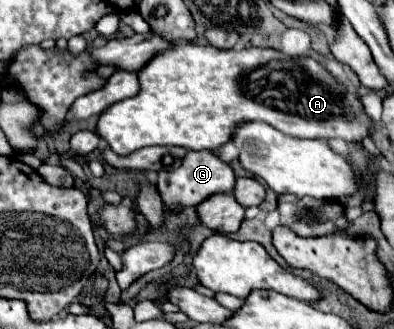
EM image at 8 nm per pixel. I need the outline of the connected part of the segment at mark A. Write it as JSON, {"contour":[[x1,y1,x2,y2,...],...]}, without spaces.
{"contour":[[176,43,174,47,154,55,140,71,140,93,110,105,96,123,96,133,108,141,118,155,130,155,148,145,180,145,186,149,214,151,228,143,232,129,242,121,264,121,274,129,304,139,340,137,344,141,362,141,370,131,370,117,362,111,362,103,348,93,322,65,308,57,288,57,274,49,230,49,220,51,210,45]]}

